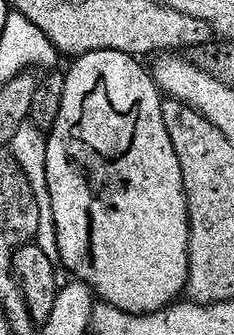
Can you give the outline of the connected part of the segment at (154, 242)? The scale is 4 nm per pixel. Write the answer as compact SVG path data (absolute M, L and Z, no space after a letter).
M94 51L88 55L78 56L74 60L71 71L66 72L65 97L61 97L61 113L47 135L47 180L49 181L49 197L51 198L50 222L55 222L55 243L59 246L58 262L72 271L74 278L86 283L102 302L113 305L125 313L148 315L165 311L176 302L186 290L187 273L189 271L187 249L191 223L187 220L187 194L183 188L181 167L165 129L163 117L164 96L155 84L154 74L142 67L140 60L133 55L116 51Z

